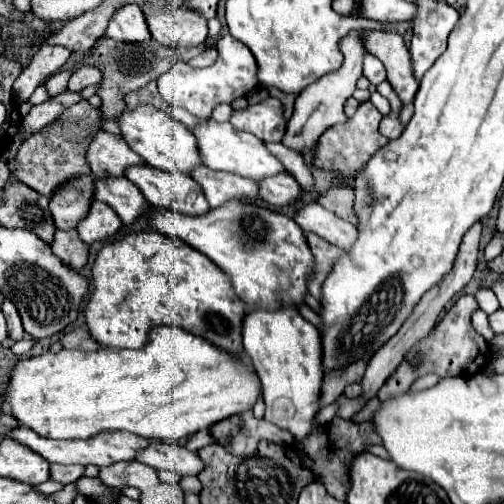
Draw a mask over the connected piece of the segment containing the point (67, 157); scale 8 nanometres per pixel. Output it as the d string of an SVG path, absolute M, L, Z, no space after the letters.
M80 101L68 107L56 121L48 123L38 133L32 133L16 155L16 175L22 183L32 187L42 195L52 195L56 187L60 187L70 177L88 175L90 165L86 163L86 143L94 137L94 131L102 129L102 113L92 107L88 101Z

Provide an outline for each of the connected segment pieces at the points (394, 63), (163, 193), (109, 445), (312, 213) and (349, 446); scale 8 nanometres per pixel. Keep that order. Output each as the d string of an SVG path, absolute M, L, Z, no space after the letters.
M364 31L366 49L376 55L386 71L388 83L400 97L400 101L412 103L418 91L418 81L414 79L414 71L410 67L410 51L404 45L404 39L396 31Z
M134 165L126 171L126 177L144 193L152 207L172 209L192 217L210 211L202 187L188 175L160 171L150 165Z
M18 427L14 431L8 433L8 437L28 445L32 451L40 453L46 461L50 463L62 463L62 465L70 465L70 463L80 463L80 465L96 465L96 467L106 467L106 465L112 465L112 463L118 463L118 461L134 461L136 455L140 451L144 451L150 441L144 439L144 437L138 437L138 435L130 435L126 431L116 431L116 433L102 433L102 435L96 435L94 439L68 439L68 441L58 441L58 439L46 439L46 437L40 437L38 433L26 429L26 427Z
M312 203L302 207L294 221L306 231L306 233L316 233L318 237L326 239L328 243L348 251L354 245L354 239L358 237L358 231L352 223L336 217L332 211L326 211L322 205Z
M334 417L334 421L328 423L328 427L320 427L300 443L302 447L300 455L304 459L304 465L314 471L316 479L326 485L328 493L334 495L336 499L346 501L346 491L350 489L350 479L348 479L350 463L358 453L366 451L370 445L380 445L378 433L374 431L374 425L370 421L364 421L358 425L354 421Z

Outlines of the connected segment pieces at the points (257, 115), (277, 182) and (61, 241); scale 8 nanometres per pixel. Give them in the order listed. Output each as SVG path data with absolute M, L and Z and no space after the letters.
M268 97L258 105L250 105L244 111L234 111L230 123L236 129L248 131L264 143L268 143L270 137L282 137L282 131L286 127L284 107L278 99Z
M282 173L282 175L274 175L268 179L262 179L260 183L260 195L266 203L274 205L274 207L286 207L292 205L300 199L302 189L296 183L296 179L290 173Z
M56 229L54 243L50 247L52 247L52 253L60 257L64 263L70 263L72 269L82 269L88 263L88 245L82 243L76 229L70 229L70 231Z

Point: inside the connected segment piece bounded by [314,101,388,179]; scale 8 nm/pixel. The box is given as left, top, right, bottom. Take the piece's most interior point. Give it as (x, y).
(347, 147)

